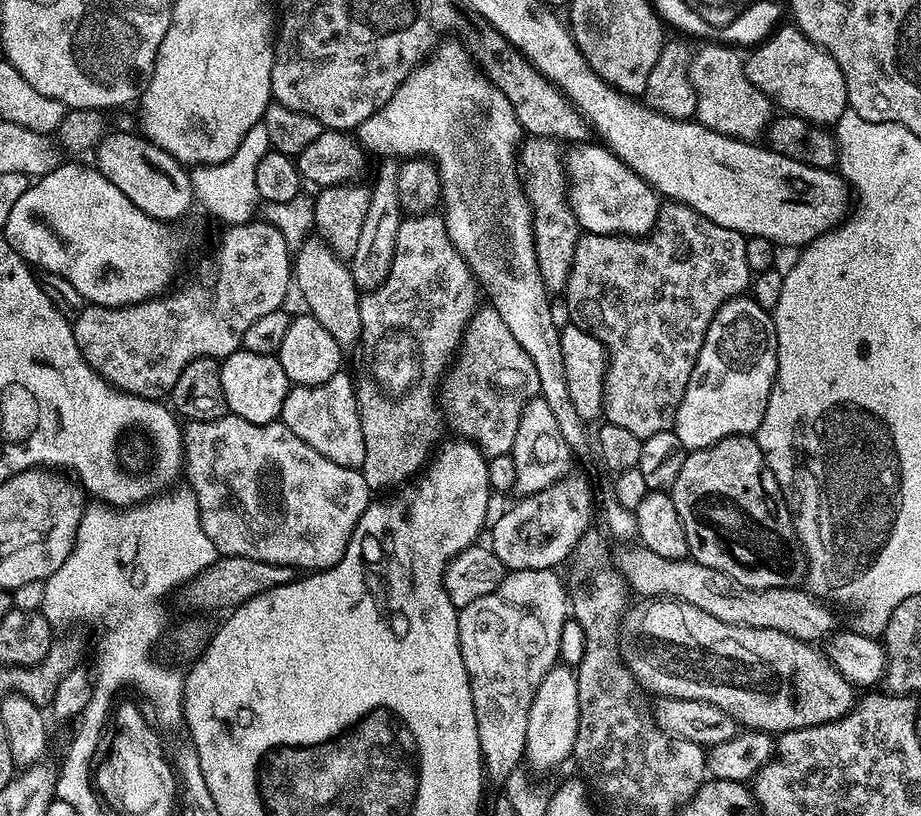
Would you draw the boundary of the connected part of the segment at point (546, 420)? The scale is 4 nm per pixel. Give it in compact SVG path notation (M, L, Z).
M536 396L530 402L526 402L526 406L522 410L522 418L518 418L518 435L514 438L514 446L510 455L514 458L514 466L518 473L516 486L522 486L524 496L533 496L535 492L546 490L551 484L560 483L571 473L568 471L571 470L572 463L574 463L572 451L570 446L566 446L566 438L562 438L561 432L558 431L558 421L554 419L550 406L546 406L546 402L541 396Z

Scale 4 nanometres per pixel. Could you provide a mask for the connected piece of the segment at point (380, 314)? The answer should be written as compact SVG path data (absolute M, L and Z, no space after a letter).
M412 214L401 219L389 272L380 284L365 291L360 298L360 365L354 371L354 383L356 405L362 422L362 438L366 442L362 471L370 490L392 490L413 479L441 443L445 435L444 428L446 432L446 416L441 401L436 401L436 391L440 388L440 379L445 379L465 339L468 324L478 311L477 277L471 264L465 260L464 253L450 238L445 217L436 215Z

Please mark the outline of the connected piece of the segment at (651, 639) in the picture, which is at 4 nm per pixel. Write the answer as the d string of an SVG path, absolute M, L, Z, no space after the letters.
M648 598L640 602L637 608L636 605L631 607L625 613L624 623L621 625L620 631L621 655L624 657L624 662L628 669L636 675L636 680L640 683L641 688L649 693L657 692L656 696L660 698L698 699L702 702L712 703L714 706L724 710L726 714L732 715L737 725L743 726L748 730L767 732L769 734L793 732L799 728L809 728L810 726L818 726L831 720L837 720L851 712L857 703L857 689L833 666L828 656L821 649L819 652L816 648L819 647L813 646L809 641L799 640L790 634L782 634L782 630L762 630L761 628L734 626L730 622L722 622L718 618L706 614L706 610L698 610L698 606L690 606L680 600L671 598Z

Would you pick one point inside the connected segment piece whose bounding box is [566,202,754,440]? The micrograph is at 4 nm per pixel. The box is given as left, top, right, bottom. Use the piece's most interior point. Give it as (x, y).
(650, 300)

